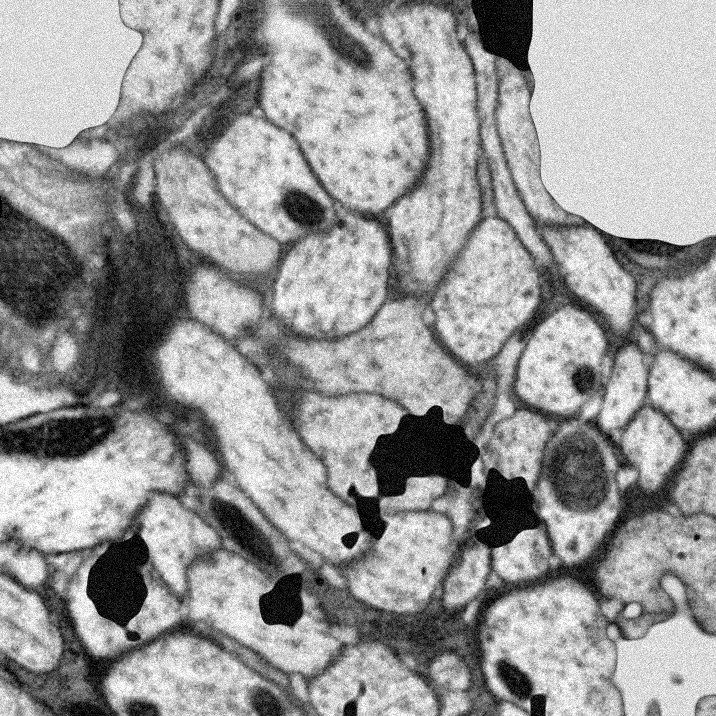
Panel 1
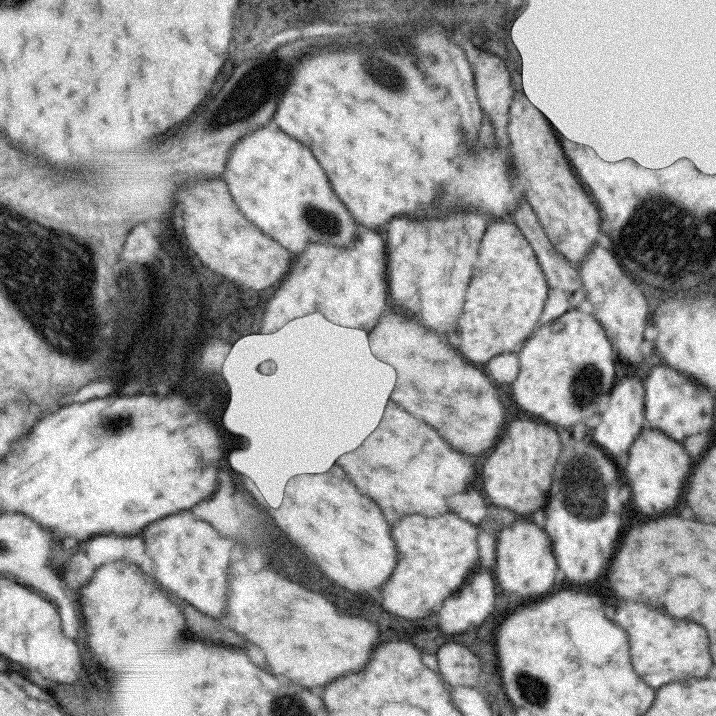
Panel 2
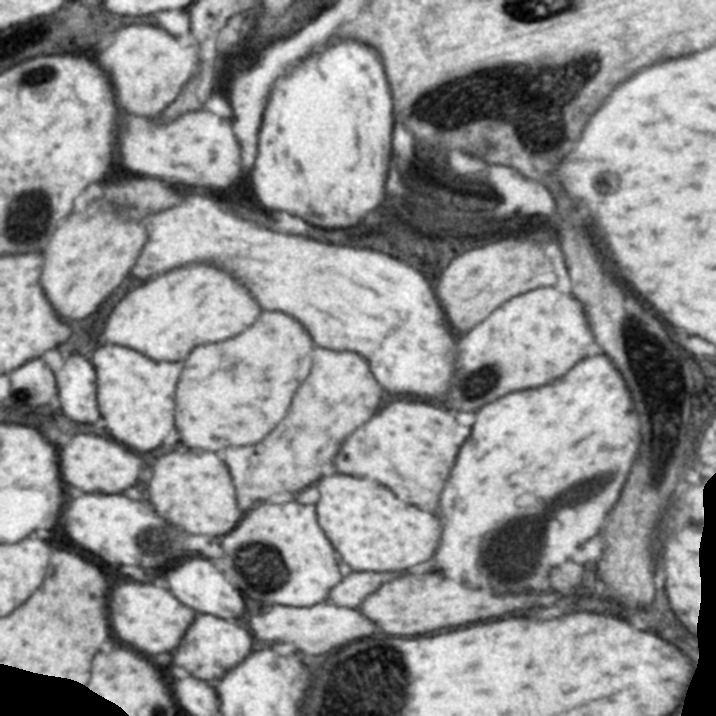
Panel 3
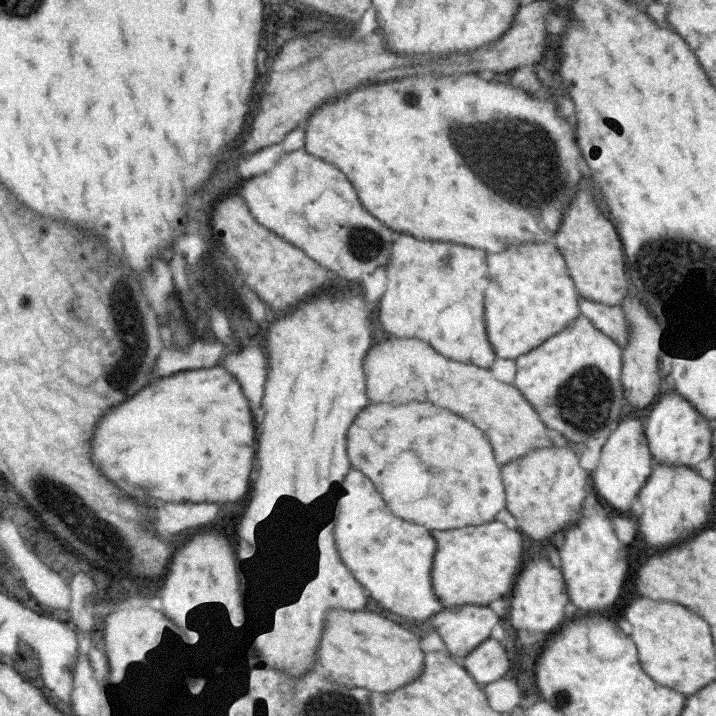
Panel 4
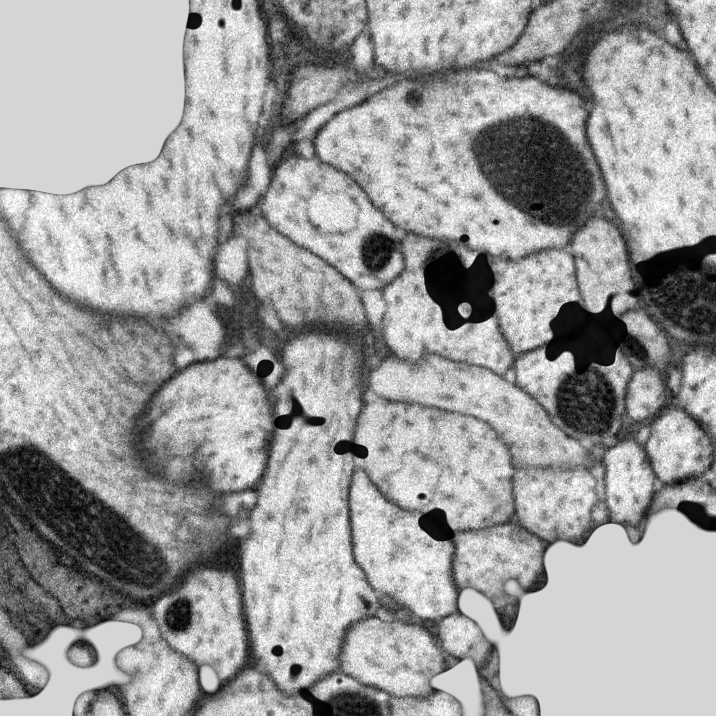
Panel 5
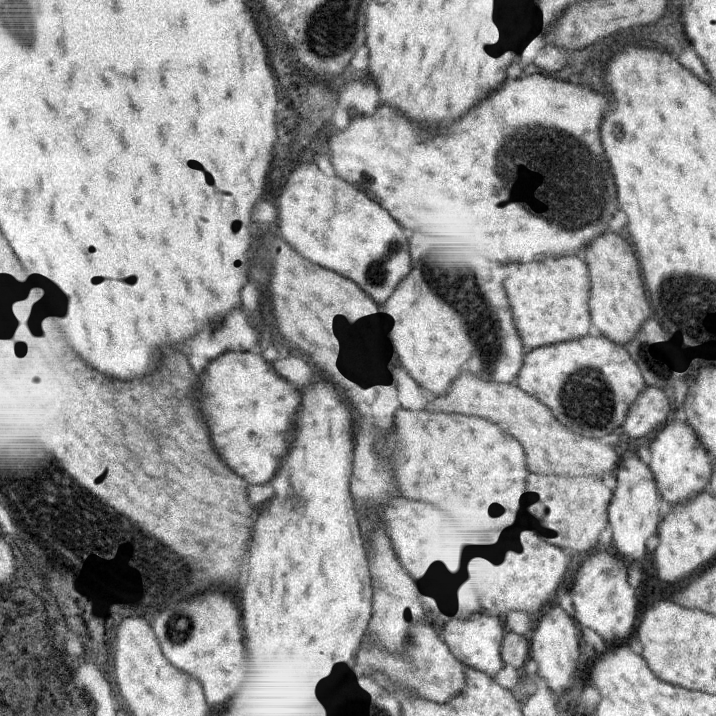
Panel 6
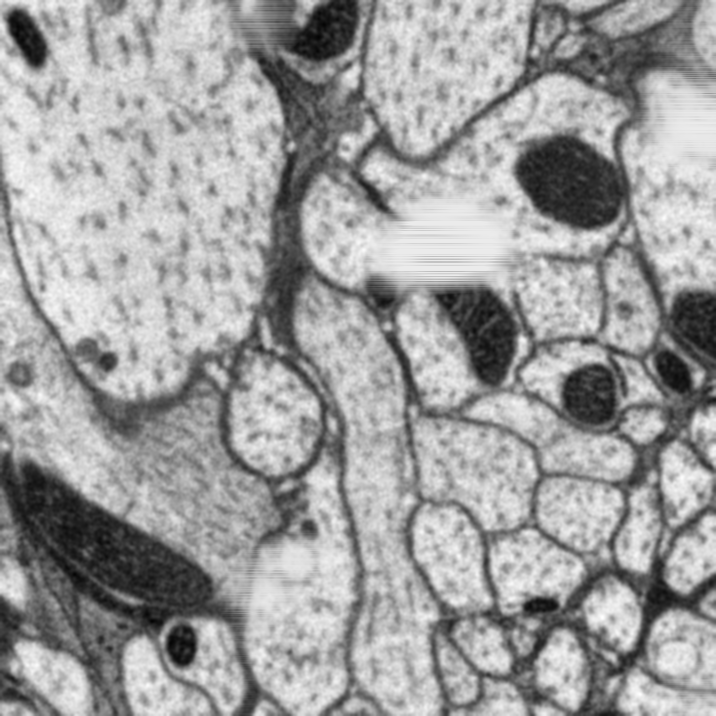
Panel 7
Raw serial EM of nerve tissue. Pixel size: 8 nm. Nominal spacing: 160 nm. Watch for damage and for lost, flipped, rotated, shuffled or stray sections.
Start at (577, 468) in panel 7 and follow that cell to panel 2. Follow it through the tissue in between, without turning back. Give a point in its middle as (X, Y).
(408, 363)

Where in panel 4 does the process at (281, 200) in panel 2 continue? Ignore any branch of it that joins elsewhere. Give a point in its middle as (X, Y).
(312, 203)

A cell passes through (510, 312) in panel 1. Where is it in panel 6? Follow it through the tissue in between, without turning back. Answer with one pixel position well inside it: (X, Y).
(550, 299)

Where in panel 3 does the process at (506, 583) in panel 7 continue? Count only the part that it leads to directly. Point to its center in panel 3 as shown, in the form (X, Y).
(135, 395)

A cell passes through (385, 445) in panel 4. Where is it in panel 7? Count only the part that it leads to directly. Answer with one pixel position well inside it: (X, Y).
(494, 474)

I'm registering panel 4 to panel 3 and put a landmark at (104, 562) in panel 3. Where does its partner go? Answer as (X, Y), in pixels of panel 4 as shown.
(624, 546)

